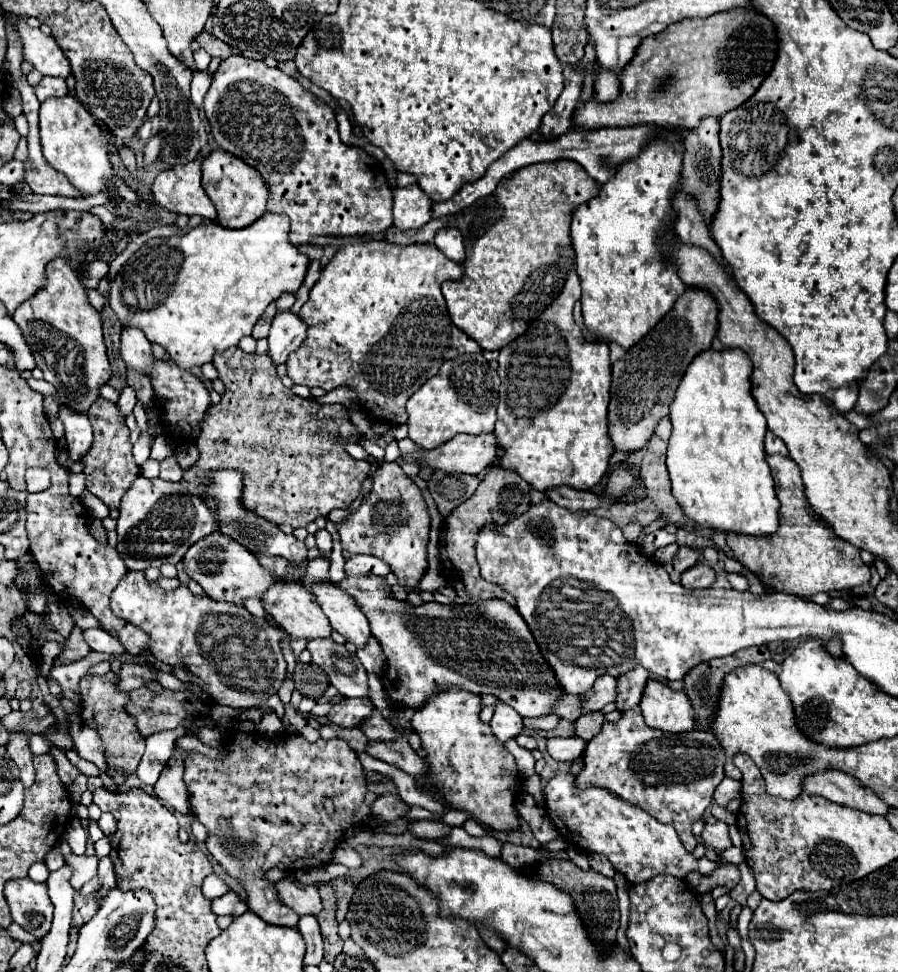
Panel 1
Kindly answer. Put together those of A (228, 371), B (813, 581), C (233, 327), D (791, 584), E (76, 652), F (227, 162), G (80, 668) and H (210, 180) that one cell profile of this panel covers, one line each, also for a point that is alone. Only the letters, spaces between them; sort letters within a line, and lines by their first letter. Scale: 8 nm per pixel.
A
B D
C
E
F H
G

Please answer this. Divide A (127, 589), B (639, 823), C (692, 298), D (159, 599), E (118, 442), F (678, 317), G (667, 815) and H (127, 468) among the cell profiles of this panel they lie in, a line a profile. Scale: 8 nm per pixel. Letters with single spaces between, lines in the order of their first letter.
A D
B
C F
E H
G

